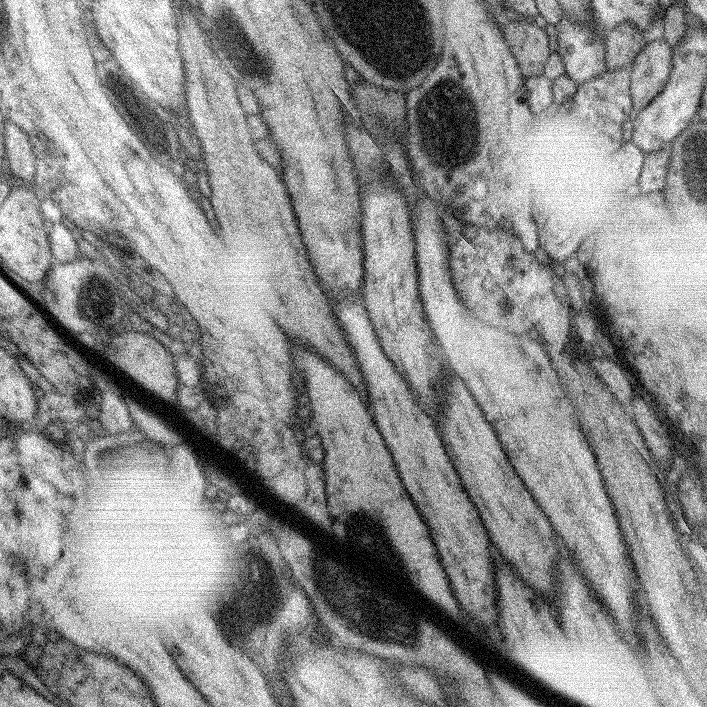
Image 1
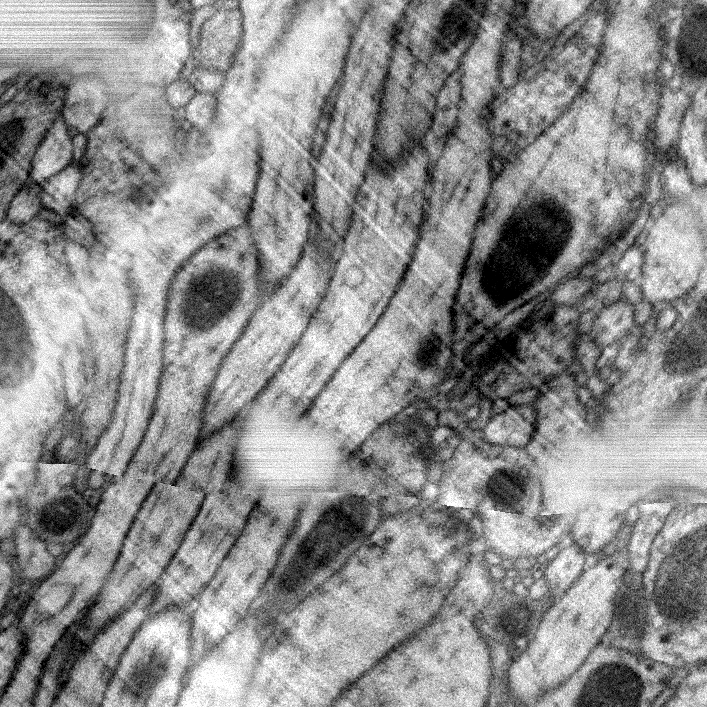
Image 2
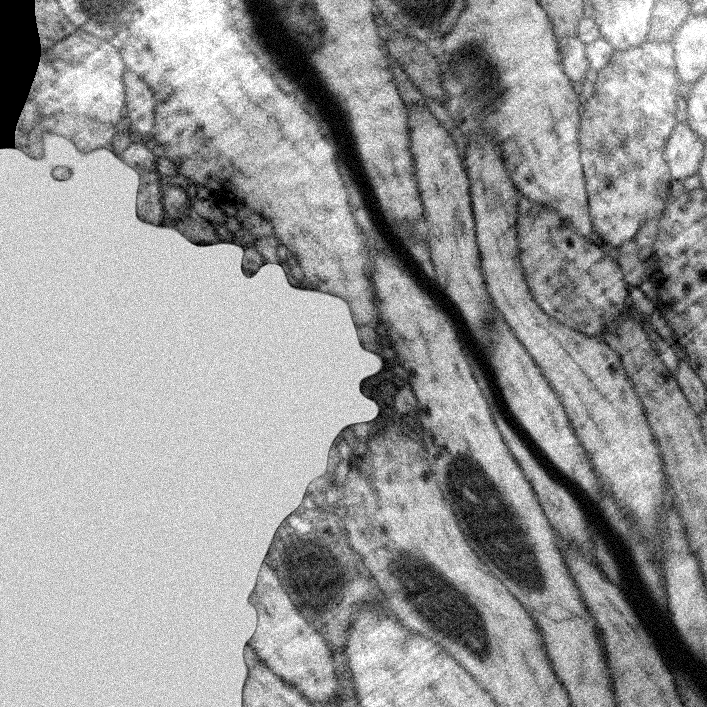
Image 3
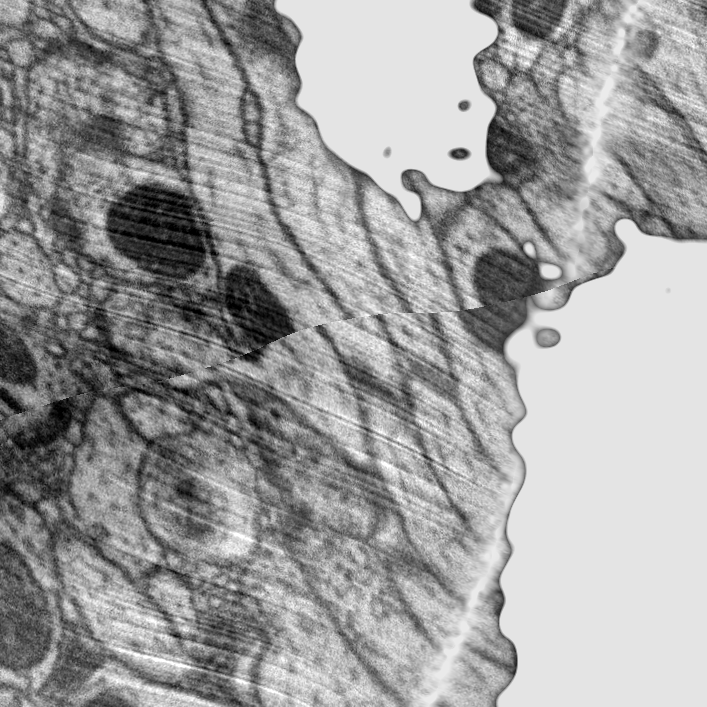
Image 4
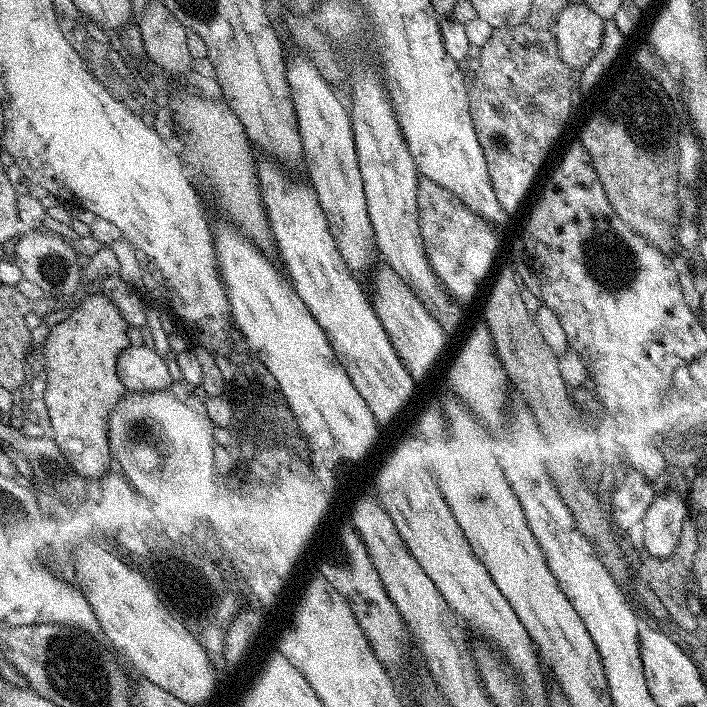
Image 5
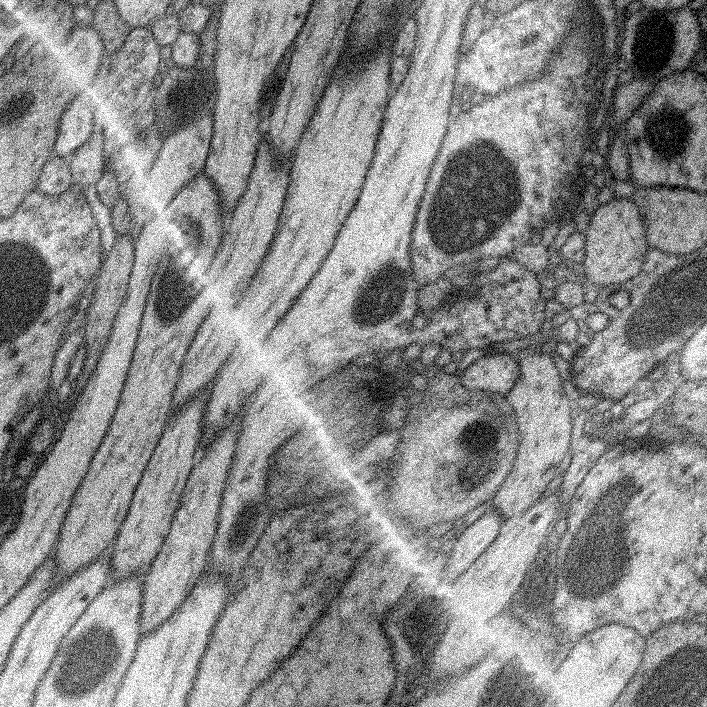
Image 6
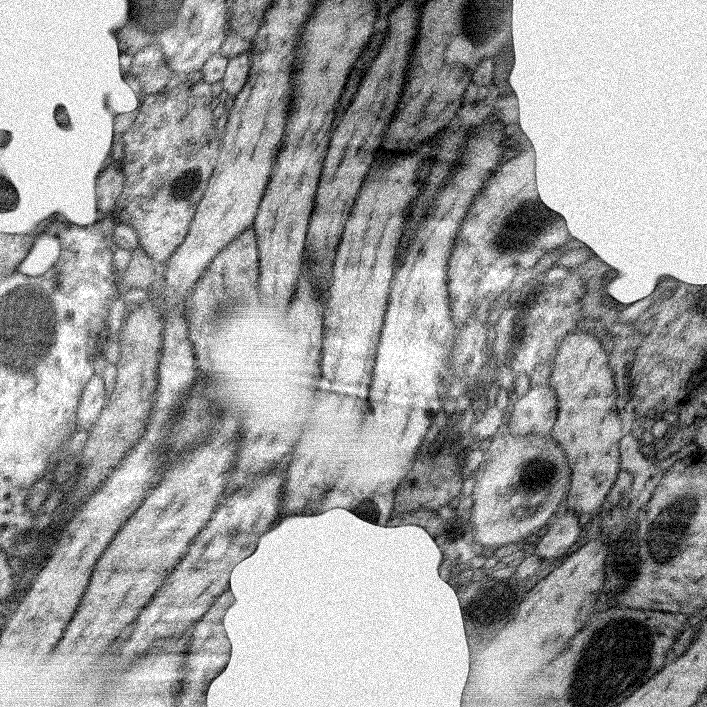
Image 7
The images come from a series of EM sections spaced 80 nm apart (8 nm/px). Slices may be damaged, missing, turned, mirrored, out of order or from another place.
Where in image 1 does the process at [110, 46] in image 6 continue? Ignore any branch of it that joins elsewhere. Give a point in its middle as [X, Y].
[622, 43]

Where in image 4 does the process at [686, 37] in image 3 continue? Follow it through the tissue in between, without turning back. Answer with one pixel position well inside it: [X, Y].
[576, 91]

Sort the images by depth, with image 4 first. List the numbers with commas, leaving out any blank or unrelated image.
4, 6, 2, 7, 5, 3, 1

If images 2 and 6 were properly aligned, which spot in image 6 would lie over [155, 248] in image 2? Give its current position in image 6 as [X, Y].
[155, 227]

